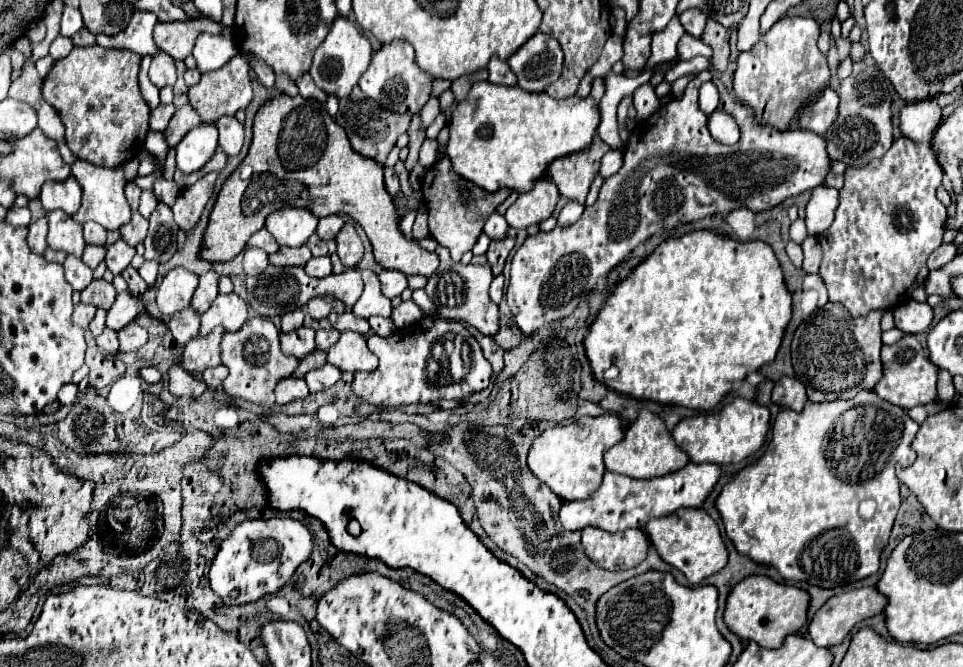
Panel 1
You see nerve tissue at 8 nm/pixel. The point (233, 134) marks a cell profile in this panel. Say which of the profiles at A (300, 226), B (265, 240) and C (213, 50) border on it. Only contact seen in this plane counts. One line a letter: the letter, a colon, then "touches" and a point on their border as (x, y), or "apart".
A: apart
B: apart
C: apart

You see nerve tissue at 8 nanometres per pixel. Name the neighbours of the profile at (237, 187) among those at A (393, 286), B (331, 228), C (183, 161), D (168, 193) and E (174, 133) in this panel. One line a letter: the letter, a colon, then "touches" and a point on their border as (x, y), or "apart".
A: touches (397, 270)
B: touches (332, 214)
C: apart
D: apart
E: apart

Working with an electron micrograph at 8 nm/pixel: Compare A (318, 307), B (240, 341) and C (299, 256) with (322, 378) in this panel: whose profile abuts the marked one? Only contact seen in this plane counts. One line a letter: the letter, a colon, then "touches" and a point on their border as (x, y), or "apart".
A: apart
B: touches (313, 369)
C: apart

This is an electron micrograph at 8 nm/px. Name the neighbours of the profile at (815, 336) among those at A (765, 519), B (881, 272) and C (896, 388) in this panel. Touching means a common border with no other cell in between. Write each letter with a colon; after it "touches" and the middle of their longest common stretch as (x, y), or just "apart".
A: touches (840, 399)
B: touches (851, 313)
C: touches (881, 367)

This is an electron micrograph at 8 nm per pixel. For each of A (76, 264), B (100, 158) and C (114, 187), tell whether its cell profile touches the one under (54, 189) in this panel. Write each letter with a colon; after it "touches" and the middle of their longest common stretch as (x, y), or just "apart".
A: apart
B: apart
C: touches (81, 195)

